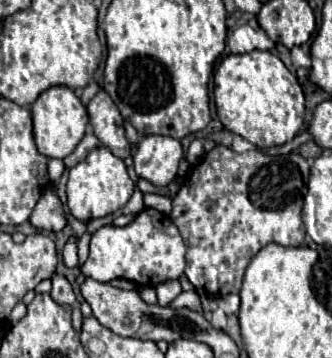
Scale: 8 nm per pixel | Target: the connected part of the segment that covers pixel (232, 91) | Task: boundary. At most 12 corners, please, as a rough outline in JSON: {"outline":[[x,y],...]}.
{"outline":[[271,52],[215,70],[221,124],[257,148],[293,140],[305,96]]}

